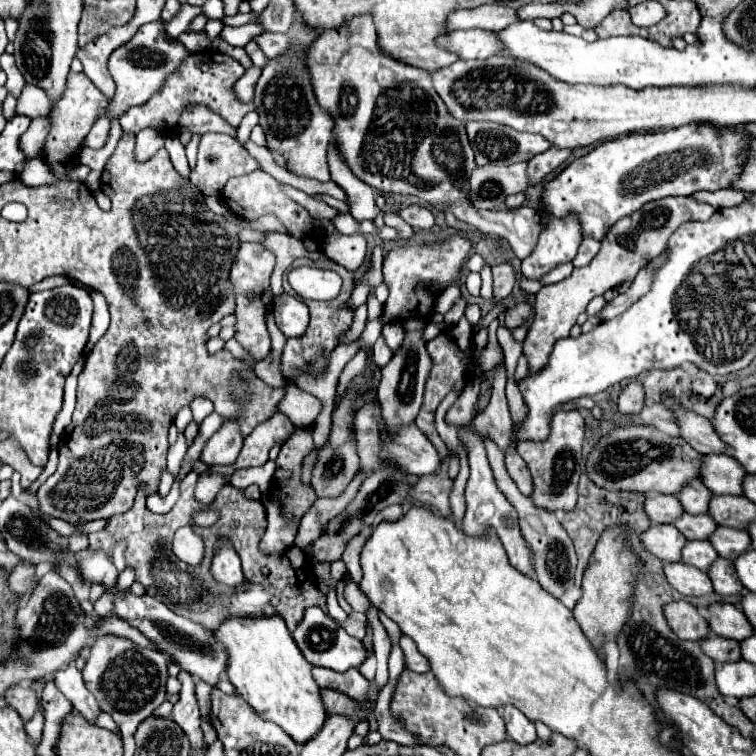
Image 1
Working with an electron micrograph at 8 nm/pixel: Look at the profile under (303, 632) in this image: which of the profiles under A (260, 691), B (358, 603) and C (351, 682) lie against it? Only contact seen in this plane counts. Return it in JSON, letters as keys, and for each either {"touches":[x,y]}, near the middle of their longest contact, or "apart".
{"A":{"touches":[300,650]},"B":"apart","C":{"touches":[333,669]}}

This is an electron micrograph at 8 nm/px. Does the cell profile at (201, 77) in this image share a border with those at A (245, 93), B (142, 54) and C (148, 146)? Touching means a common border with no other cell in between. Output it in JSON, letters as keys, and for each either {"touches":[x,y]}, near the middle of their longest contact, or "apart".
{"A":{"touches":[236,94]},"B":{"touches":[154,92]},"C":{"touches":[154,129]}}

